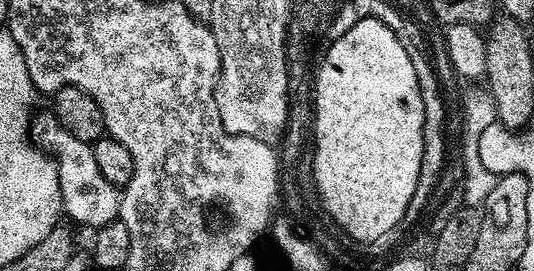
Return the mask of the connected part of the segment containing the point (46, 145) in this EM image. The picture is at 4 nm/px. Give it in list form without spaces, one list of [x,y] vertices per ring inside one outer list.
[[[55,114],[40,115],[31,120],[30,138],[45,155],[55,160],[56,171],[60,174],[60,197],[63,210],[73,219],[71,222],[85,223],[97,229],[119,220],[121,188],[111,183],[94,159],[92,144],[83,143],[74,137],[57,121]]]

